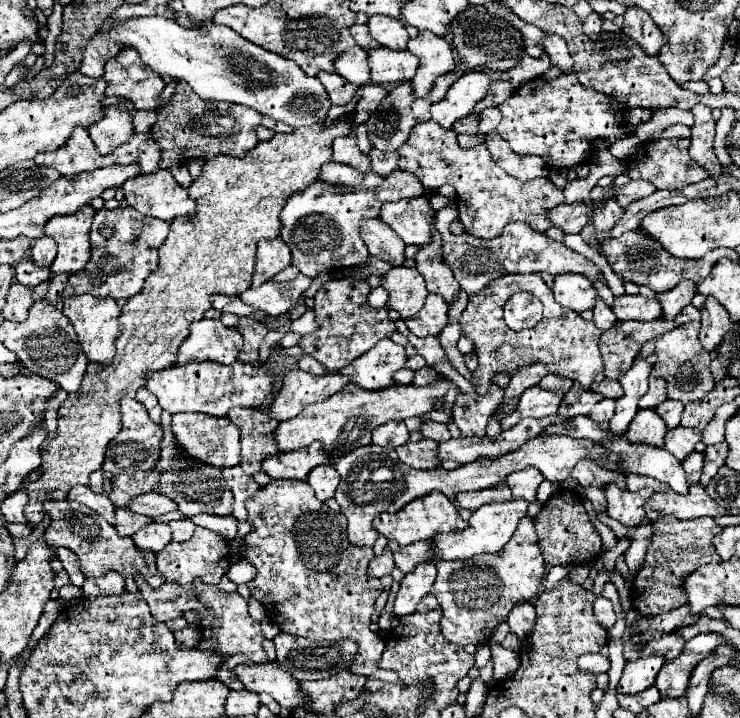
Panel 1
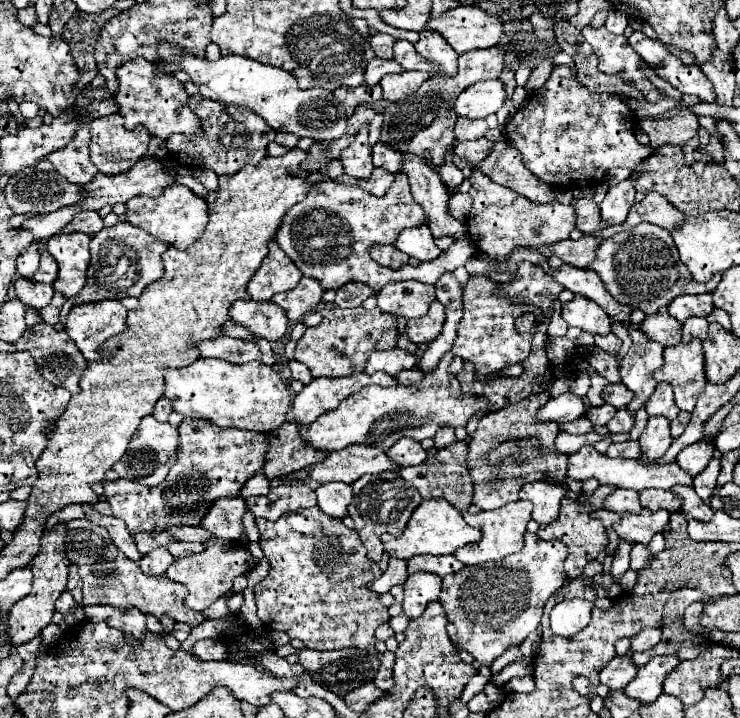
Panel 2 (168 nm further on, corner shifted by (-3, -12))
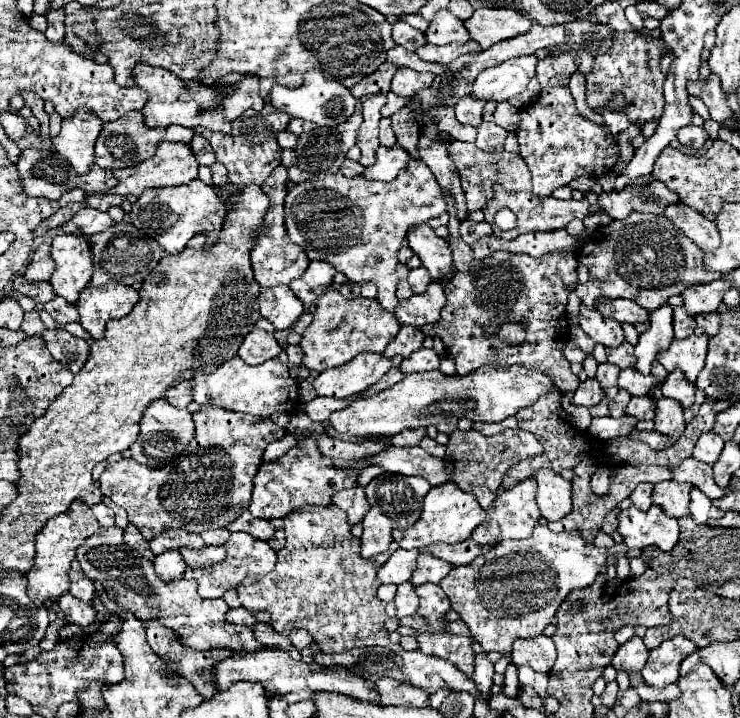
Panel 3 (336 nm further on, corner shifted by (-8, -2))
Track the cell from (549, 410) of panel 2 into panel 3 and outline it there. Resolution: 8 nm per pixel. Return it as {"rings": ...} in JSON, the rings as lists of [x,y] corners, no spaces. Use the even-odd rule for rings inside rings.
{"rings":[[[587,378],[585,382],[579,384],[575,396],[573,396],[573,404],[577,406],[593,406],[599,404],[605,398],[605,392],[601,388],[601,384],[597,382],[597,378]]]}

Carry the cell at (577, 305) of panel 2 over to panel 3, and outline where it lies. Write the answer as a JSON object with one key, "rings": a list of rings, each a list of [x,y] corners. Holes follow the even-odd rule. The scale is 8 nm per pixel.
{"rings":[[[581,306],[579,326],[589,338],[593,338],[597,344],[603,344],[603,346],[617,348],[625,340],[619,322],[603,318],[597,310],[589,310],[587,306]]]}

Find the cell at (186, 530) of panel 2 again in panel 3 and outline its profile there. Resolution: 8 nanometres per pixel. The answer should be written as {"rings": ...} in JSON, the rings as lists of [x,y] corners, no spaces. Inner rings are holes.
{"rings":[[[209,530],[209,532],[201,534],[205,544],[209,544],[209,546],[223,546],[229,540],[229,536],[231,536],[229,530]]]}

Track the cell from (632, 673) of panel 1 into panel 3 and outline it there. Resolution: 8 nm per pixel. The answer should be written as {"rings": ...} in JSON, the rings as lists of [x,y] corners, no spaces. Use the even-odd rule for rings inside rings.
{"rings":[[[683,636],[665,640],[661,642],[661,646],[649,652],[649,660],[641,670],[641,676],[653,688],[663,688],[667,684],[673,684],[679,678],[681,662],[695,650],[697,646]]]}

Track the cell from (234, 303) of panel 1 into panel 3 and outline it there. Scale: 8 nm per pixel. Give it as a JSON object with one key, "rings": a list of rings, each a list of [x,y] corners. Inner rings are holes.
{"rings":[[[289,286],[261,288],[259,308],[261,316],[267,318],[275,326],[275,330],[291,328],[305,312],[305,304],[293,294]]]}

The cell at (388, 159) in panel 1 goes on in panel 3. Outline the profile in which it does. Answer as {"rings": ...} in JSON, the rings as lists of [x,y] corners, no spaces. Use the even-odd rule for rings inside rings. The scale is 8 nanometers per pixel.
{"rings":[[[383,118],[381,120],[381,132],[379,132],[379,140],[383,146],[393,146],[397,142],[395,138],[395,132],[391,128],[391,120],[389,118]]]}

